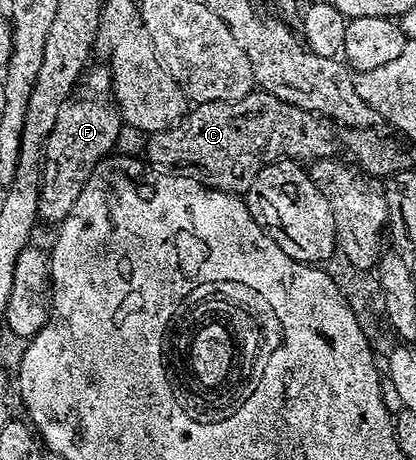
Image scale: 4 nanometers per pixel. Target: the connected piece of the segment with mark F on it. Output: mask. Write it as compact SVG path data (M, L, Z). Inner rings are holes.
M105 68L92 70L87 74L89 94L82 98L74 97L62 104L55 128L51 128L47 136L41 199L37 212L42 219L50 218L53 224L61 223L68 216L75 200L79 200L79 192L83 192L91 172L104 158L114 153L113 145L123 131L121 111L117 109L116 101L110 97L113 88L110 71Z

